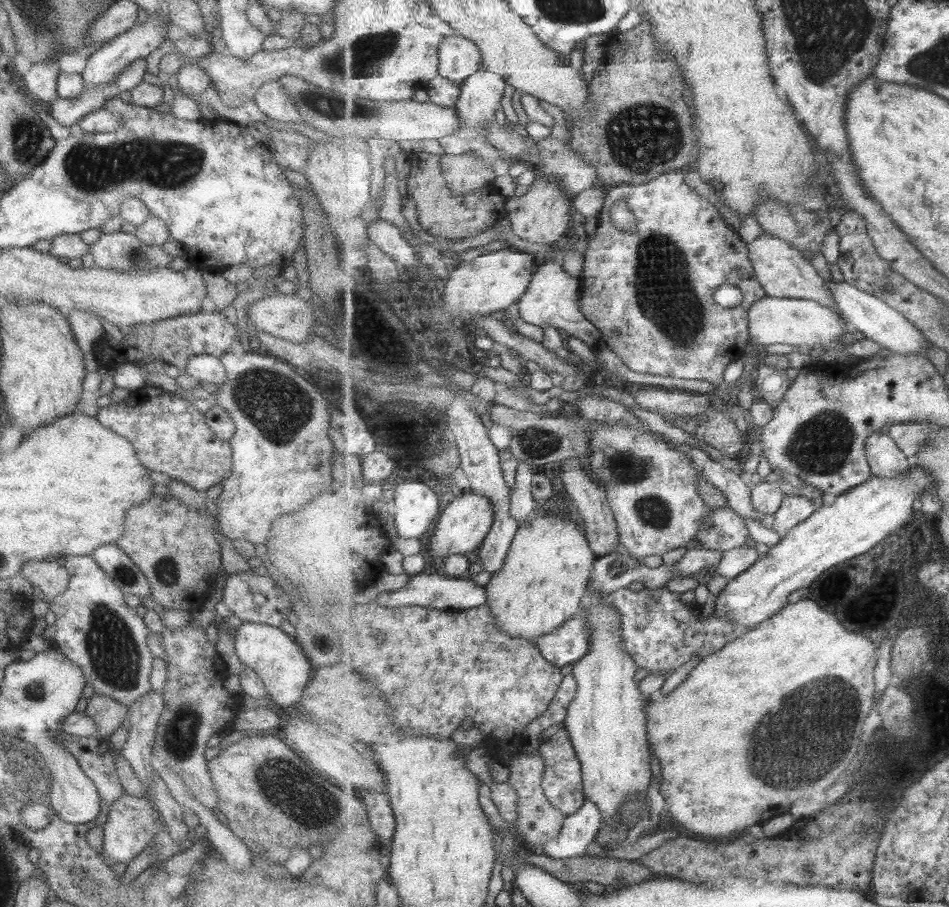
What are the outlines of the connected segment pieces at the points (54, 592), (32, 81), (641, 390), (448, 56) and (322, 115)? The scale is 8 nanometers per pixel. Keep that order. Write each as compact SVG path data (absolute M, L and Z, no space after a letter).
M30 560L22 564L21 571L22 577L42 590L48 602L68 588L69 572L58 560Z
M56 60L34 63L24 76L19 76L22 86L42 102L52 102L57 96L59 64Z
M645 385L645 386L633 386L629 388L638 405L650 411L652 413L660 413L664 418L667 417L695 417L705 414L709 408L711 408L711 400L708 394L698 394L696 396L693 392L682 391L682 392L668 392L663 387L656 385Z
M456 34L448 37L440 49L441 76L452 79L462 86L470 76L483 67L483 52L475 41Z
M291 75L276 81L280 81L286 94L296 103L302 120L312 125L319 132L319 136L360 143L378 139L394 141L398 138L440 140L444 136L452 136L462 128L462 119L456 107L446 108L432 101L422 103L415 98L405 101L373 101L354 95L346 96L314 86Z

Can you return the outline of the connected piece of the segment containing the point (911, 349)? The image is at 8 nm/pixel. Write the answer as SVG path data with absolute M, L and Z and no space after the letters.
M828 280L827 284L833 293L835 302L840 304L840 310L844 314L844 320L853 329L864 334L868 339L872 339L882 347L891 350L892 353L910 355L912 353L924 353L932 340L928 339L922 329L918 329L904 313L899 309L892 308L886 301L881 300L875 294L865 292L849 284L846 280L838 284L834 280Z

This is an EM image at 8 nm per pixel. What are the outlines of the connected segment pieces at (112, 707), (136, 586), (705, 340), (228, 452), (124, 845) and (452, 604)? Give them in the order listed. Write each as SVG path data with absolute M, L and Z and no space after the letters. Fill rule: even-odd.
M95 693L87 699L84 714L96 723L99 739L110 739L111 735L124 724L124 719L129 714L129 708L112 697Z
M116 543L104 544L96 548L91 556L126 595L135 594L142 601L151 598L152 591L146 575L118 548Z
M676 169L640 186L625 184L610 189L600 226L585 252L581 310L601 330L606 347L616 351L632 370L656 376L707 380L723 391L728 366L744 358L745 348L752 341L751 309L769 295L757 276L749 243L726 223L718 207L688 184L686 173L687 169ZM622 199L635 213L637 232L614 227L612 208ZM724 284L748 287L742 308L728 309L716 301L716 292Z
M148 385L131 391L129 397L123 402L100 408L95 418L106 428L128 438L130 444L136 448L140 462L150 471L168 474L172 479L182 481L197 491L204 493L214 484L230 477L234 470L233 452L229 441L216 436L216 432L212 432L212 428L206 424L205 415L194 408L190 402L160 387Z
M122 793L112 804L108 821L103 826L103 852L100 853L104 857L104 861L108 864L116 864L123 862L129 864L136 859L136 856L146 849L146 846L154 840L154 836L158 836L160 832L166 832L165 824L161 819L161 815L153 808L153 804L144 797L136 797Z
M426 574L411 576L408 586L396 592L386 591L372 596L368 595L373 602L380 606L390 606L398 608L400 606L424 606L437 609L448 610L466 610L468 608L478 608L488 602L488 587L480 586L473 580L472 576L467 578L452 578L448 574Z

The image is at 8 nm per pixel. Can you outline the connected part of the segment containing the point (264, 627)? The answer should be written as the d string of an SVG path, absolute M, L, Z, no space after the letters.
M243 622L233 630L233 633L236 655L240 657L244 666L256 672L263 680L267 694L272 696L278 708L294 709L314 670L300 643L280 627L264 623Z

